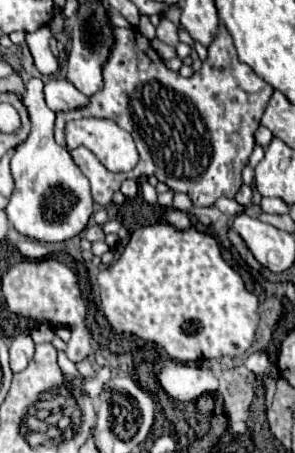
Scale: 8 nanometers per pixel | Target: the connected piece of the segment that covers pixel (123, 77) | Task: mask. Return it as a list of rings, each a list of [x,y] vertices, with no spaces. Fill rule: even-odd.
[[[219,25],[215,41],[209,45],[207,61],[203,61],[201,71],[193,73],[193,77],[181,77],[167,69],[137,27],[113,27],[113,47],[103,65],[103,83],[103,89],[89,97],[87,107],[57,113],[55,141],[59,145],[67,147],[63,133],[65,121],[109,117],[129,131],[137,143],[141,159],[135,167],[135,179],[139,175],[155,175],[173,191],[187,193],[199,207],[209,207],[219,197],[235,197],[243,185],[241,169],[247,165],[255,147],[255,129],[273,89],[249,65],[237,59],[233,39],[223,25]],[[159,131],[173,131],[175,135],[169,135],[173,141],[165,143],[165,135]],[[151,145],[165,145],[165,159],[155,161]]]

